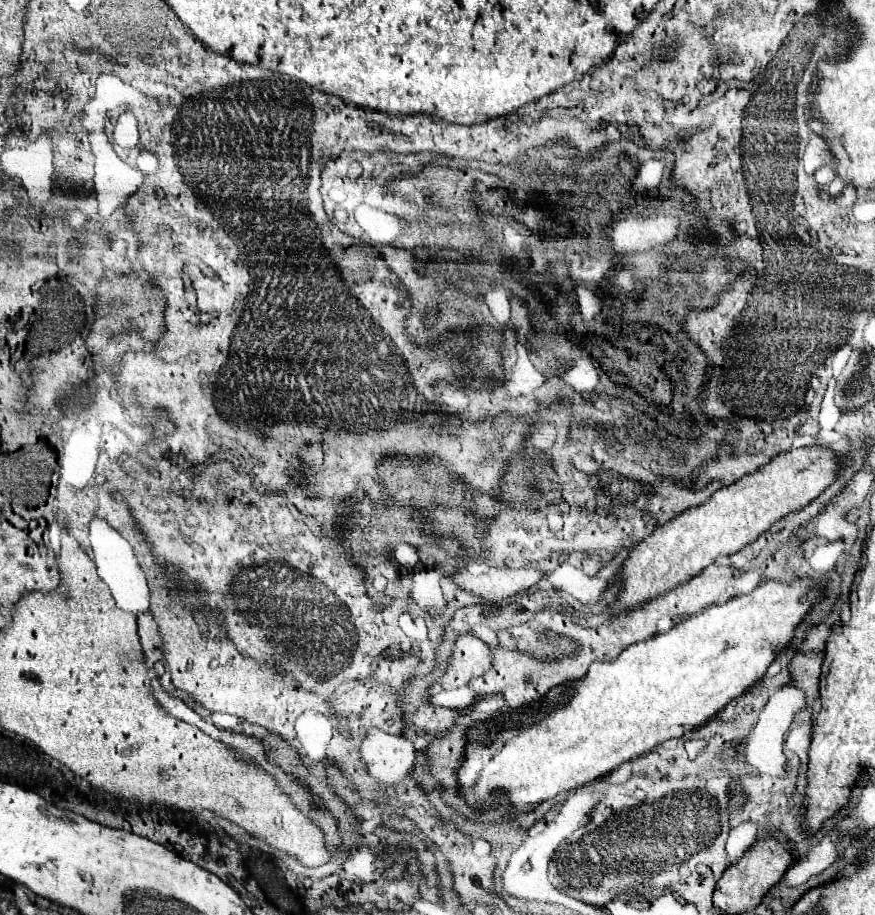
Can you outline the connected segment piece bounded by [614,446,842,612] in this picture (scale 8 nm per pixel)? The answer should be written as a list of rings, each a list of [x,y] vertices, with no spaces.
[[[824,446],[788,450],[774,456],[768,466],[744,476],[740,482],[720,488],[706,504],[690,508],[668,524],[658,526],[652,536],[630,552],[628,560],[620,568],[618,578],[624,590],[614,602],[614,610],[622,612],[636,608],[674,588],[678,582],[684,582],[690,574],[698,574],[716,558],[734,554],[754,542],[770,530],[772,524],[802,510],[818,498],[836,480],[840,466],[842,458]]]

